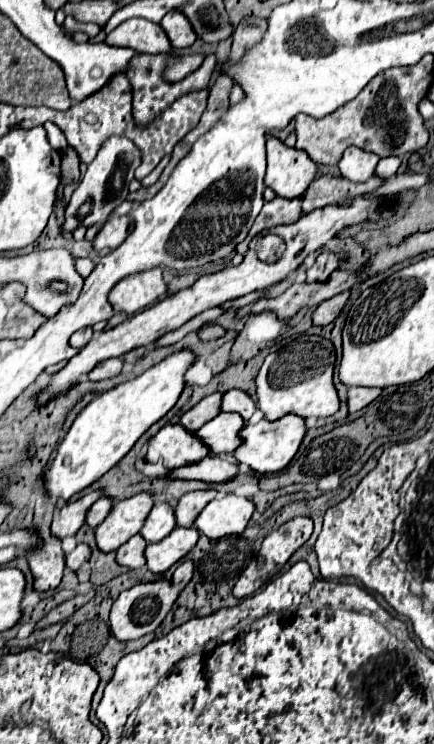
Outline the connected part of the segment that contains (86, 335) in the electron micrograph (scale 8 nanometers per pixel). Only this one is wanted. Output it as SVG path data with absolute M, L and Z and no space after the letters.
M87 327L76 331L70 338L69 343L75 348L83 348L93 337L92 327Z

